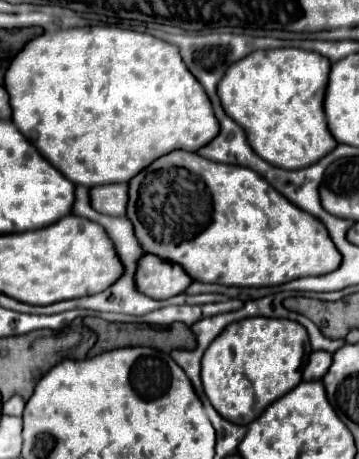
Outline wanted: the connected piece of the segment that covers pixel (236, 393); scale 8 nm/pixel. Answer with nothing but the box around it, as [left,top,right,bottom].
[201,317,307,425]

